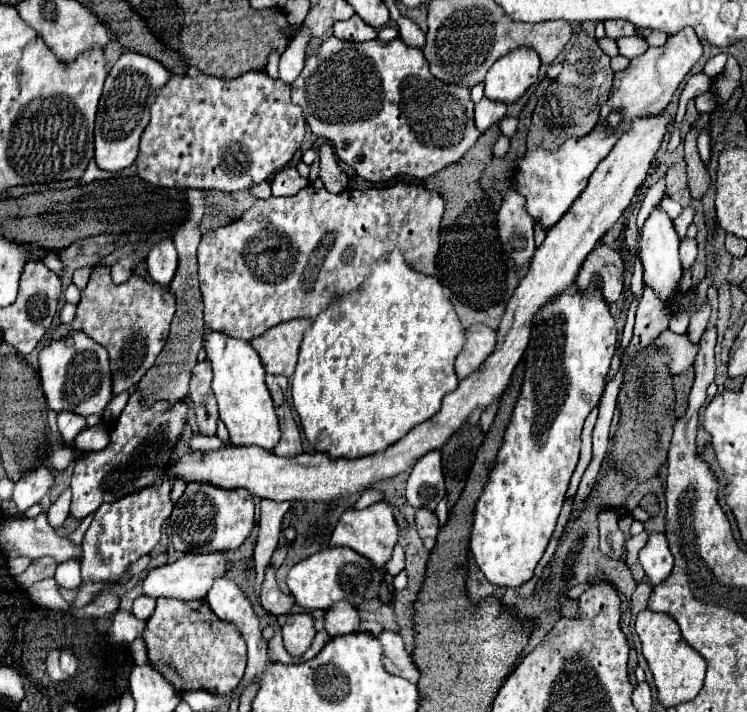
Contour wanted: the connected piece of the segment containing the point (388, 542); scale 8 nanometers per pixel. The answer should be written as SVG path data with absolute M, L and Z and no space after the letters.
M376 502L364 510L356 510L354 506L346 508L330 536L330 546L346 546L356 550L358 554L366 554L366 558L370 558L376 566L380 566L380 570L384 570L384 564L390 560L396 540L398 540L398 526L394 522L390 504Z

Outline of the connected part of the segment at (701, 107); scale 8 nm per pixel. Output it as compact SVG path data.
M710 92L700 94L700 96L695 98L694 101L698 112L712 112L712 110L716 108L716 100L714 100L714 96L712 96Z

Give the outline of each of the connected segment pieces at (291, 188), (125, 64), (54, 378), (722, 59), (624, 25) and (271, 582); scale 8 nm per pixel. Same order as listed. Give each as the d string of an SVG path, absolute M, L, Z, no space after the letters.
M292 166L278 170L276 176L272 178L272 194L274 196L290 196L290 194L302 190L304 186L308 186L308 180L302 178L296 172L296 168L292 168Z
M122 52L114 62L112 72L104 82L104 92L100 98L100 108L96 114L96 130L94 130L94 146L96 146L96 164L102 170L124 170L134 164L138 156L140 136L150 120L150 106L156 100L158 90L170 80L170 72L154 58Z
M72 330L60 340L52 340L48 346L40 350L38 356L40 362L40 382L46 394L46 400L54 412L60 410L72 410L80 416L98 414L102 416L106 406L112 400L112 372L110 372L110 360L108 350L94 342L88 334L82 330Z
M720 53L718 56L714 56L714 58L710 58L706 63L706 68L704 68L704 74L706 76L710 76L710 78L714 78L714 76L718 76L724 67L726 66L727 62L727 54Z
M606 20L604 26L606 26L606 36L612 40L622 38L622 36L632 36L636 32L636 28L624 20Z
M272 562L266 566L266 574L264 574L264 584L262 584L260 602L262 602L264 610L272 612L274 616L290 614L290 610L294 608L294 598L292 598L292 595L282 594L280 588L278 588L278 584L276 584Z

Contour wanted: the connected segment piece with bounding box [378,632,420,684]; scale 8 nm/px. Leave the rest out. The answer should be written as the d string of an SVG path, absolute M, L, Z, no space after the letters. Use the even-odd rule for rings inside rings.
M382 632L380 636L380 644L384 646L384 666L390 674L396 674L400 678L406 678L410 682L418 682L420 680L420 670L414 664L414 660L410 658L410 654L404 648L404 640L400 638L400 634L394 632Z

